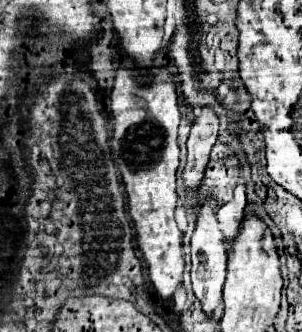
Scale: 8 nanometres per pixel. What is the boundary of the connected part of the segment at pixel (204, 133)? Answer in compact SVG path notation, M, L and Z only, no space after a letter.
M197 106L195 108L195 120L189 132L187 140L187 166L183 172L185 188L189 196L197 196L195 190L203 178L203 170L209 162L209 152L213 144L217 142L217 130L219 130L219 118L213 110L213 106Z

